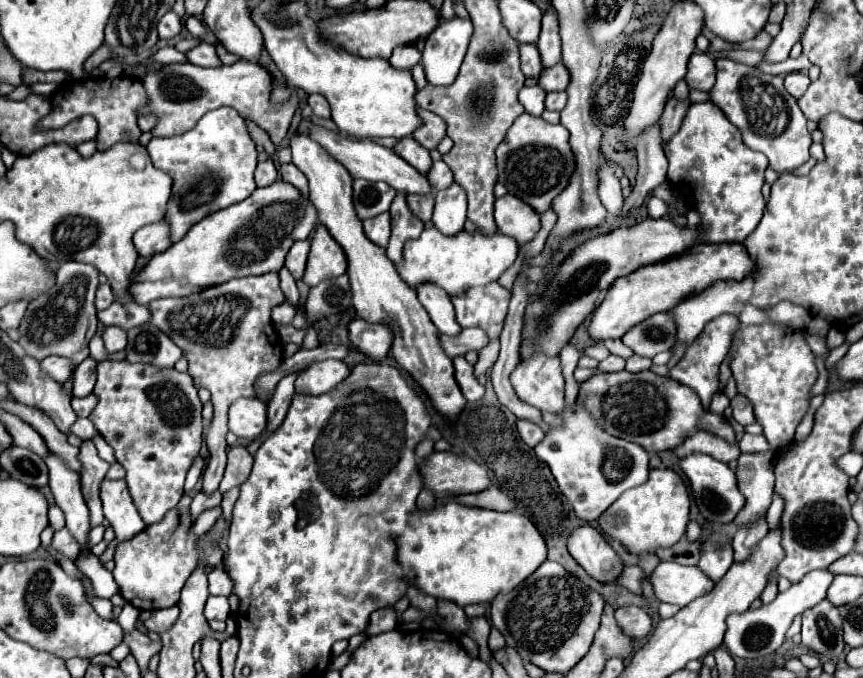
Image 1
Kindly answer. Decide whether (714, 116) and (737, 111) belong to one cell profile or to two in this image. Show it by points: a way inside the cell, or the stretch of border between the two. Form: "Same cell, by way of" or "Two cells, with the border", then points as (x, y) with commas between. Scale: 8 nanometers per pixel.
Two cells, with the border (710, 100), (720, 107), (728, 116), (728, 119), (741, 131), (743, 142), (748, 147), (766, 155), (769, 161), (769, 168)

